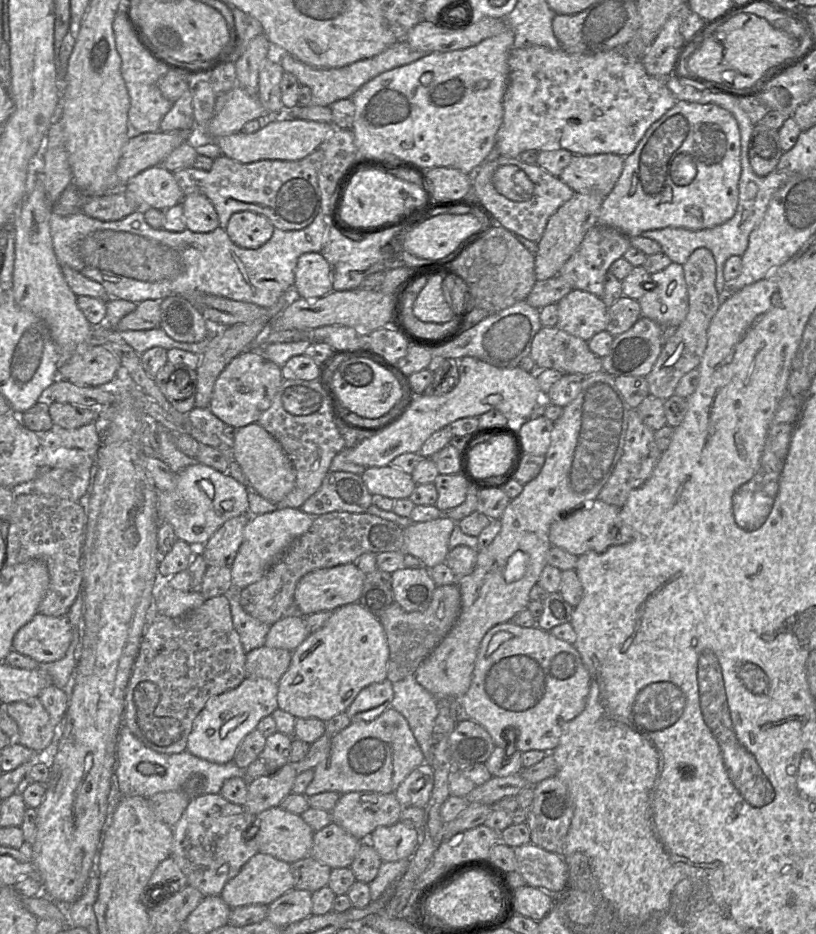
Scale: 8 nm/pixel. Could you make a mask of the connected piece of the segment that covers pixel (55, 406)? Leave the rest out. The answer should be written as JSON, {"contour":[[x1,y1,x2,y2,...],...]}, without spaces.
{"contour":[[52,402,49,405,49,415,55,426,64,429,77,429,98,420,100,409,70,403]]}

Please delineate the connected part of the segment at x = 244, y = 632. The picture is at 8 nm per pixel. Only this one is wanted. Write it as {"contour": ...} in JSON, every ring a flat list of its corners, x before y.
{"contour":[[231,586,224,593,230,605,234,629,237,631,245,653,265,644,271,625,263,623,248,613,240,605,240,593,243,589]]}

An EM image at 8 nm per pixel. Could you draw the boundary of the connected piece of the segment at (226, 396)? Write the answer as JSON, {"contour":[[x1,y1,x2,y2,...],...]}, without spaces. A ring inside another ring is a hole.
{"contour":[[246,350,235,357,218,376,209,409,226,425,236,429,255,423,271,406,283,380,281,367,264,357,259,350]]}

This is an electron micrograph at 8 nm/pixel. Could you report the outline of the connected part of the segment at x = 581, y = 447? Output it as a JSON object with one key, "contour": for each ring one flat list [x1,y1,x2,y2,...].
{"contour":[[605,371,585,375,578,396,563,407,561,416,554,421,550,445,544,465,536,478,524,485,522,492,510,500,500,519,501,530,491,544,479,548,473,572,458,579,461,593,461,612,453,628,419,665,414,673,417,682,431,694,440,698,460,700,468,691,478,650,486,633,494,626,509,622,517,613,527,609,529,593,537,584,547,565,546,556,552,544,549,539,551,524,562,513,575,510,597,499,621,458,630,416,630,406,615,384,615,376]]}

